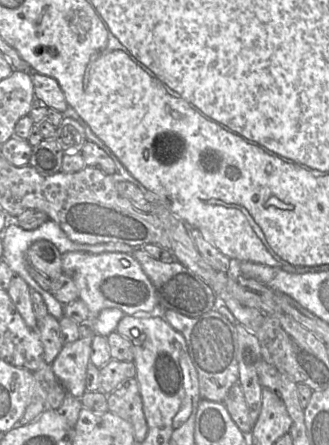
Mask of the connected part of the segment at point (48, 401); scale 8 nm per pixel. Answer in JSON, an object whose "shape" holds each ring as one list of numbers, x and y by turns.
{"shape":[[43,364,33,372,32,397,18,424,26,425,43,412,57,410,68,392,54,374,51,364]]}

